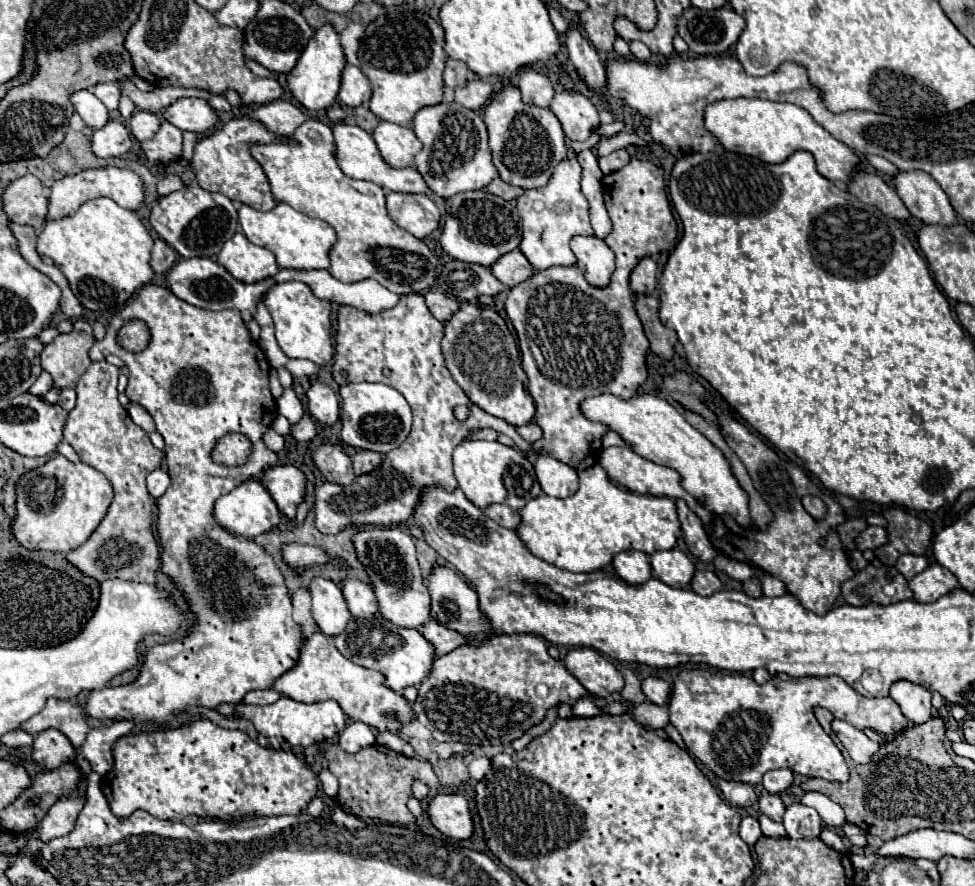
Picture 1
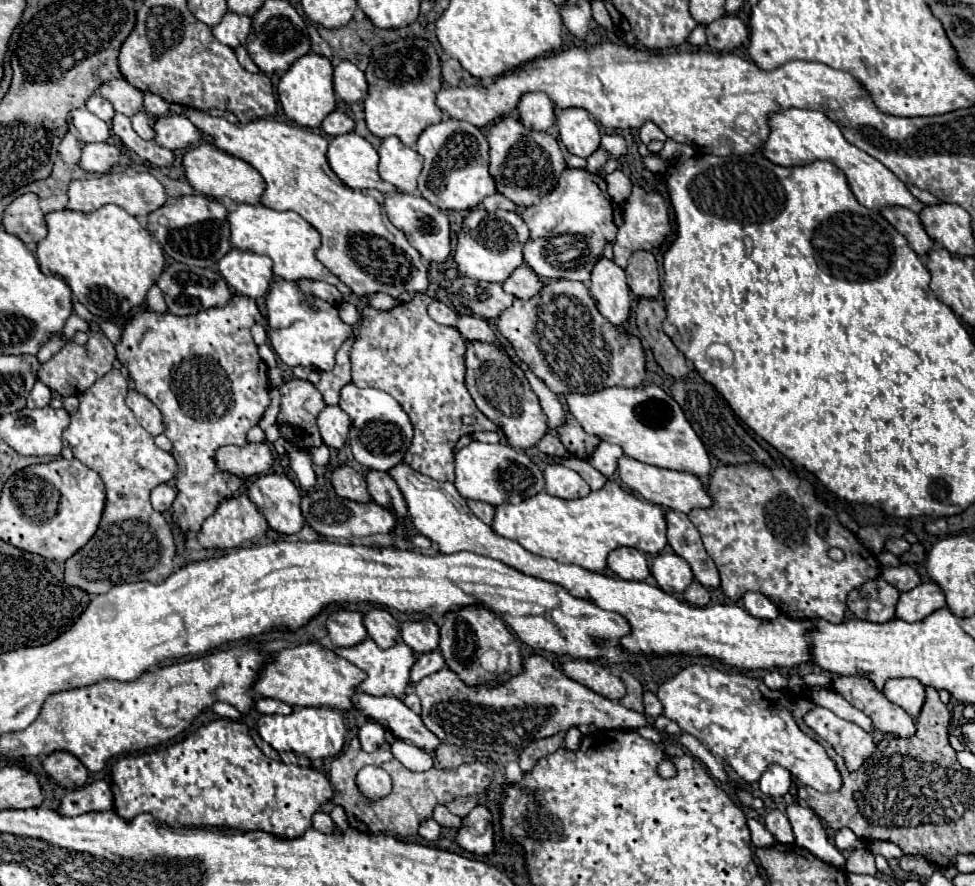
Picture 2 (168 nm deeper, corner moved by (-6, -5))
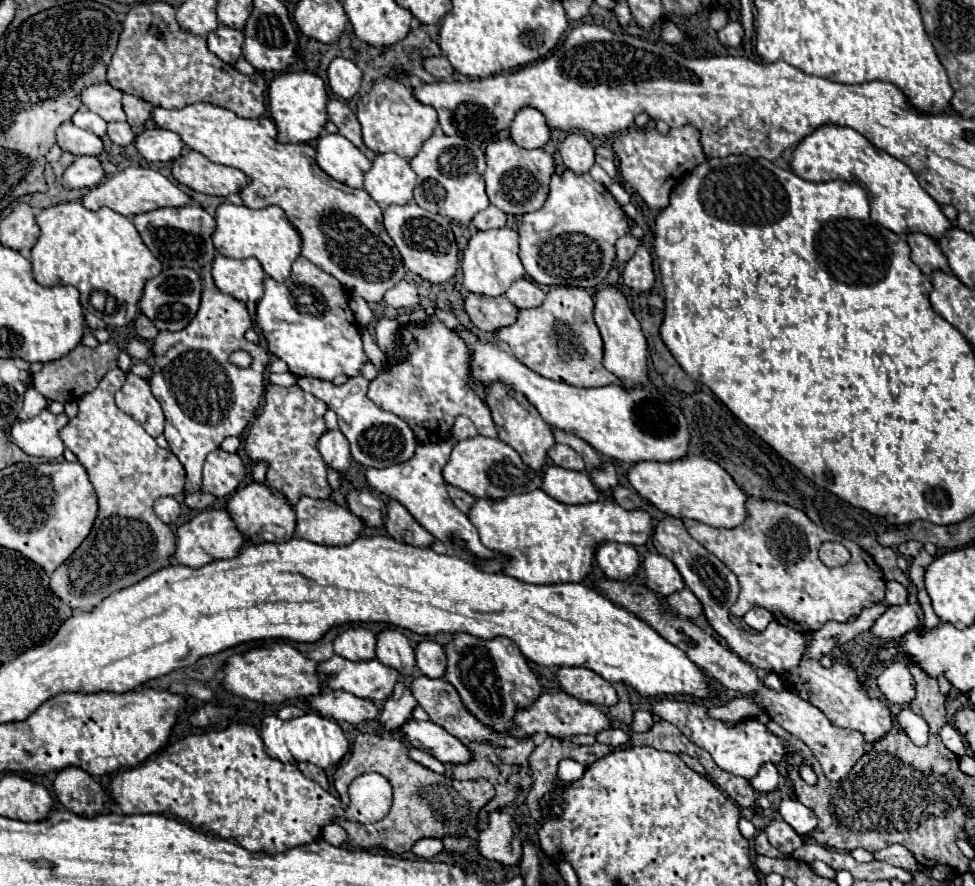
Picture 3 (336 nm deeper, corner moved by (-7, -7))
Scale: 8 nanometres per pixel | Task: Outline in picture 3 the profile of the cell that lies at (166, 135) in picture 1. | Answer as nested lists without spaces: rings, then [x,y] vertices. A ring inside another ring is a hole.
[[[111,122],[107,126],[107,136],[111,138],[113,144],[119,144],[119,146],[135,144],[135,134],[127,122]]]

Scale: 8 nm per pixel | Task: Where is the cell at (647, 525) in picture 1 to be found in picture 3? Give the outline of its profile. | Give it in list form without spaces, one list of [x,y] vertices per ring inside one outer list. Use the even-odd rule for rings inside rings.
[[[543,490],[507,496],[503,500],[477,500],[469,512],[469,520],[489,550],[507,556],[507,560],[485,560],[481,568],[487,572],[505,572],[531,584],[581,582],[593,570],[599,544],[621,542],[645,546],[655,534],[647,510],[625,510],[613,498],[567,506]]]

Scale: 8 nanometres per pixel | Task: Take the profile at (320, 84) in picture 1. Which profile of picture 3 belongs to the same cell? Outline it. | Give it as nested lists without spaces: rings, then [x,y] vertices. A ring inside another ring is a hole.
[[[287,72],[269,84],[269,106],[281,142],[313,142],[327,122],[327,86],[313,72]]]

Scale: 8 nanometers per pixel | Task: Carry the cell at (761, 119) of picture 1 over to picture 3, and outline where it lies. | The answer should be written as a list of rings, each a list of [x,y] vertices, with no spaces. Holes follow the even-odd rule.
[[[823,124],[815,128],[809,136],[805,136],[793,150],[789,160],[789,170],[795,172],[803,180],[811,182],[827,182],[827,180],[847,180],[859,184],[867,190],[871,218],[895,234],[907,232],[923,232],[931,238],[941,238],[951,222],[941,212],[941,206],[919,186],[911,168],[901,160],[889,156],[887,152],[879,152],[867,138],[847,126]]]

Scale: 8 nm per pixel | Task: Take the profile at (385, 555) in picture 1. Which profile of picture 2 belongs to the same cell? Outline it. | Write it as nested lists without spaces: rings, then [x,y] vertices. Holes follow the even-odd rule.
[[[416,620],[402,624],[402,642],[416,654],[434,652],[438,648],[438,626],[432,620]]]

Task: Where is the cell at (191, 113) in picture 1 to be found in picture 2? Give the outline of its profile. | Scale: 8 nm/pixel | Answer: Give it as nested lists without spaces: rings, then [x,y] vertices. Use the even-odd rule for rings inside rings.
[[[170,114],[170,116],[162,116],[154,122],[154,142],[162,148],[168,150],[182,150],[188,148],[190,144],[196,144],[202,134],[198,134],[198,130],[194,130],[194,126],[190,126],[188,118]]]

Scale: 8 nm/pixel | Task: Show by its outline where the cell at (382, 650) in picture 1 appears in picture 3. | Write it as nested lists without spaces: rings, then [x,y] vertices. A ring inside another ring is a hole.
[[[335,654],[327,662],[319,664],[319,672],[331,676],[327,680],[329,688],[345,690],[373,702],[385,702],[399,680],[399,672],[387,668],[379,658],[353,662]]]

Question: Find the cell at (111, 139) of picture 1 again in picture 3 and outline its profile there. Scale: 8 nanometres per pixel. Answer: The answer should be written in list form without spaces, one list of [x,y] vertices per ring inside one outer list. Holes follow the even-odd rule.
[[[77,156],[75,162],[63,174],[63,186],[67,188],[93,188],[105,178],[101,160],[95,156]]]

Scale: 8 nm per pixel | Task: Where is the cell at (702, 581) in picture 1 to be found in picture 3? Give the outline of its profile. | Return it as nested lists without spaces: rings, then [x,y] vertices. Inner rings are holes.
[[[689,588],[679,590],[679,592],[671,594],[671,596],[667,596],[667,602],[669,602],[679,614],[683,614],[685,618],[697,618],[697,616],[703,614],[703,606],[701,606],[699,598],[697,598]]]

